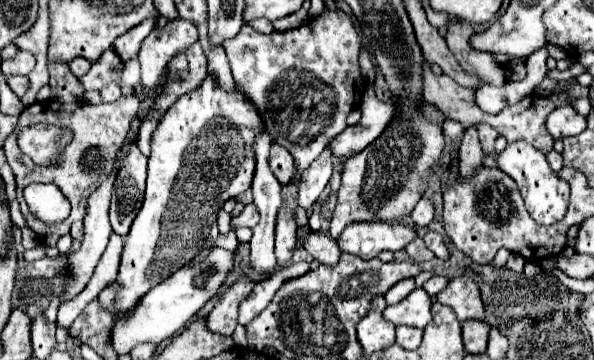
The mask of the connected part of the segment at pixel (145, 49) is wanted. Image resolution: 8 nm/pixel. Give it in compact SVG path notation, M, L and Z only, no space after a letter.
M182 18L168 22L164 28L154 28L150 36L142 42L138 52L140 68L142 68L142 84L154 94L166 74L168 62L180 52L188 50L198 40L198 30L192 22Z

